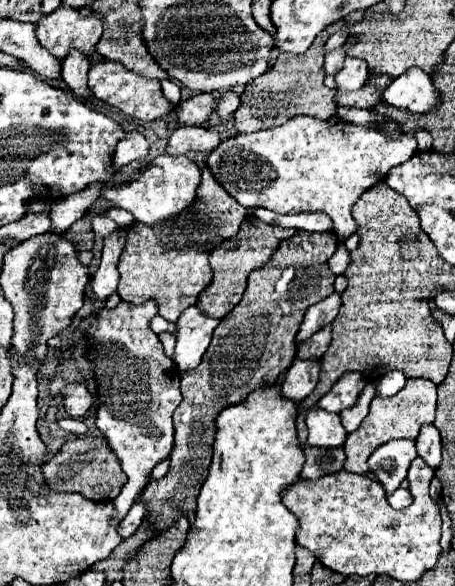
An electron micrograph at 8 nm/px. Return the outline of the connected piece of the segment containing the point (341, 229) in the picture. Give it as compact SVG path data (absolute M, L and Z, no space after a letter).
M300 115L268 131L224 139L208 155L206 163L214 179L240 205L266 207L276 213L326 213L334 221L332 231L340 241L328 267L334 275L342 275L350 263L350 251L344 247L344 241L356 233L352 205L366 189L384 181L394 165L410 159L414 151L414 135L392 139L378 129L344 123L340 117L320 121Z

